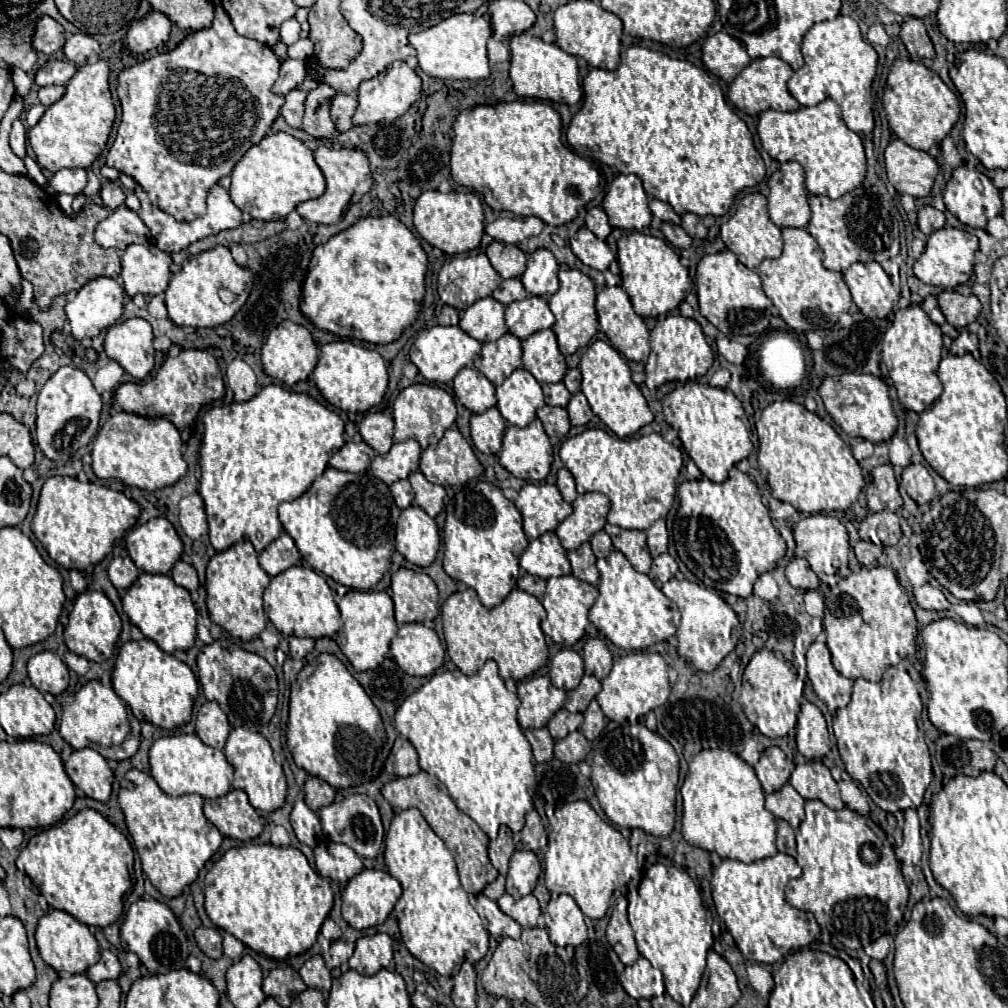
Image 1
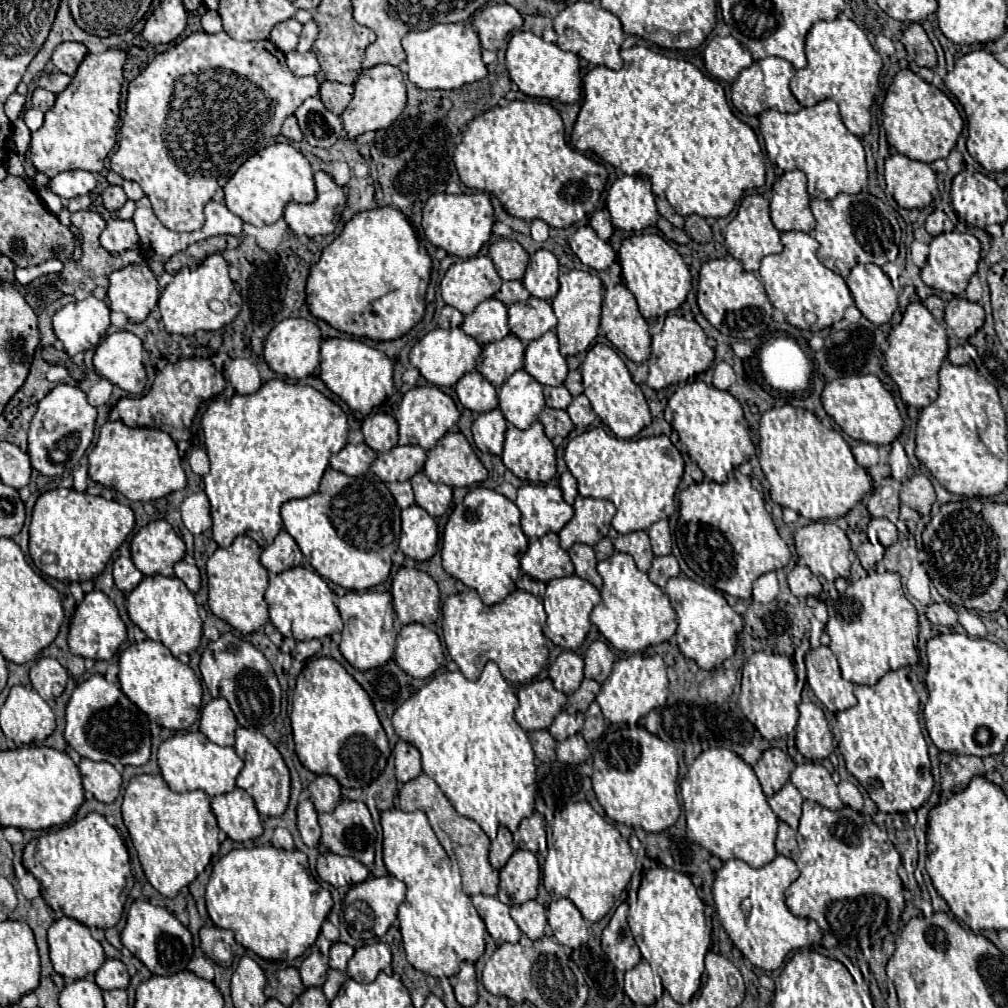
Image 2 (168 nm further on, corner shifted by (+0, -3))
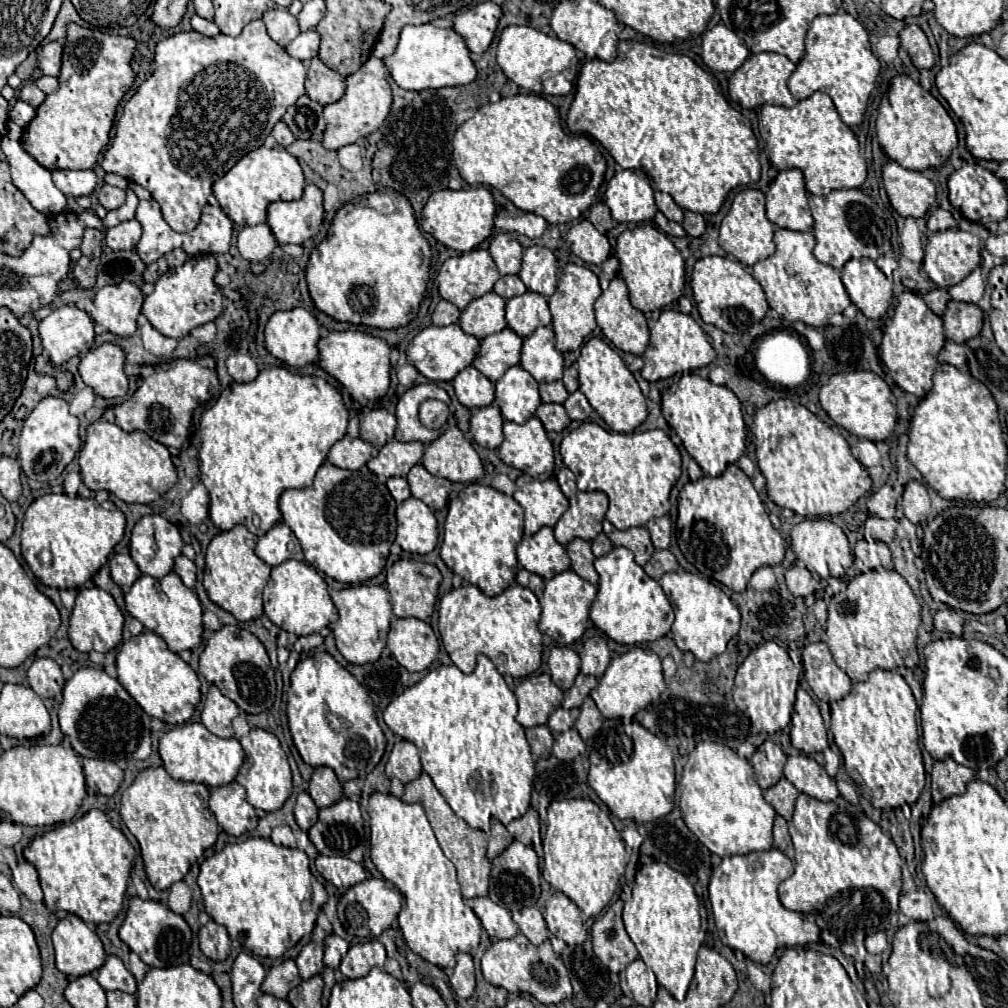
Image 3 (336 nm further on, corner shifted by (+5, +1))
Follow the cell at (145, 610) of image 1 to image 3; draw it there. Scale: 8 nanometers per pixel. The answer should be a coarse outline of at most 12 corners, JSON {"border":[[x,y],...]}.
{"border":[[173,571],[141,575],[125,607],[175,653],[203,633],[201,603]]}

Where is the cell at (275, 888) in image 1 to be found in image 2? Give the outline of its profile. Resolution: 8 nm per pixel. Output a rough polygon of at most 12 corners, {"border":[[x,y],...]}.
{"border":[[234,849],[205,891],[214,925],[296,959],[332,895],[306,853]]}

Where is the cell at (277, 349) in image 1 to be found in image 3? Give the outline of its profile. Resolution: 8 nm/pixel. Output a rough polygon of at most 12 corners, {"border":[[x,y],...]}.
{"border":[[301,307],[275,311],[265,349],[293,369],[319,357],[319,323]]}

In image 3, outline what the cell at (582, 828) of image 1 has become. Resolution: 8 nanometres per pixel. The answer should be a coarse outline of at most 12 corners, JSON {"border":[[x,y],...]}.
{"border":[[589,799],[549,805],[543,877],[587,917],[611,901],[629,863]]}

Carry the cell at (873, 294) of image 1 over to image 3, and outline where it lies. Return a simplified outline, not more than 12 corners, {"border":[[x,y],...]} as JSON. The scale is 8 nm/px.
{"border":[[871,259],[845,263],[841,281],[865,317],[885,315],[893,285]]}

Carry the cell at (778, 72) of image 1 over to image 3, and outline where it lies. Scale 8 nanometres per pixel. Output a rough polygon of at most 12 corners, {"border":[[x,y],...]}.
{"border":[[749,55],[729,79],[729,97],[745,109],[793,107],[795,71],[785,55]]}

